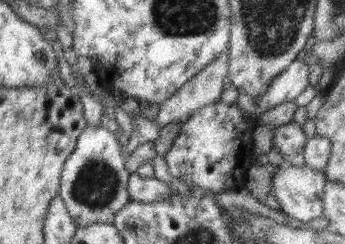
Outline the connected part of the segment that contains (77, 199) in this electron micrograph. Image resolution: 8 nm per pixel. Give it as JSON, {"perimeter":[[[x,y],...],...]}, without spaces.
{"perimeter":[[[100,123],[93,127],[87,125],[81,132],[81,135],[77,138],[75,149],[65,161],[60,177],[60,190],[58,191],[77,227],[91,224],[112,224],[117,211],[130,202],[127,187],[131,173],[125,169],[125,161],[126,151],[119,144],[117,136],[101,126]]]}

